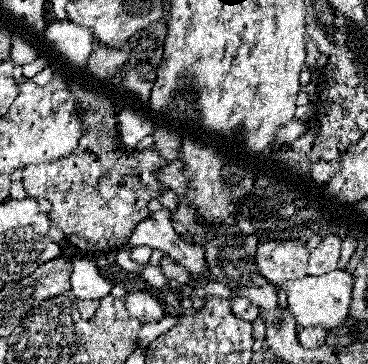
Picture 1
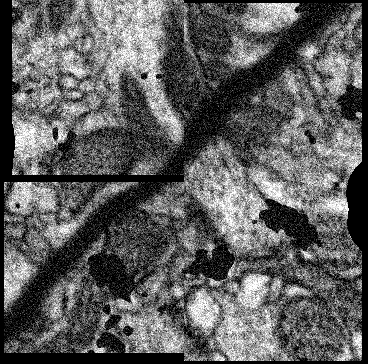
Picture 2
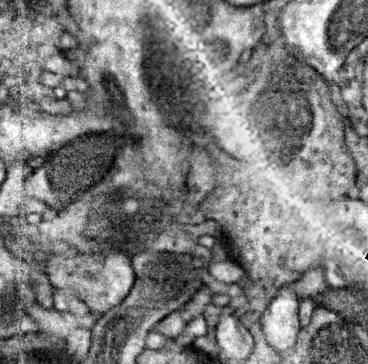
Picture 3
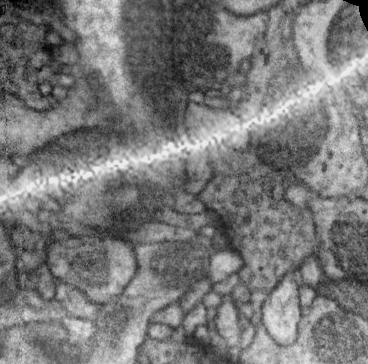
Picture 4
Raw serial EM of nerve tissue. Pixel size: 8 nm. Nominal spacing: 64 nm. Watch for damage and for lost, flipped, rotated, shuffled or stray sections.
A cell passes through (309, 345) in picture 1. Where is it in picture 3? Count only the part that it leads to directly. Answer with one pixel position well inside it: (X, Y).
(80, 342)

